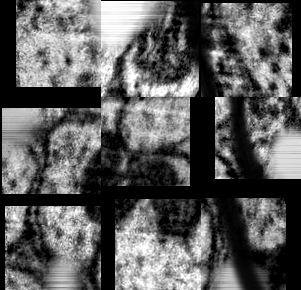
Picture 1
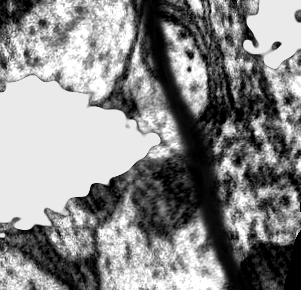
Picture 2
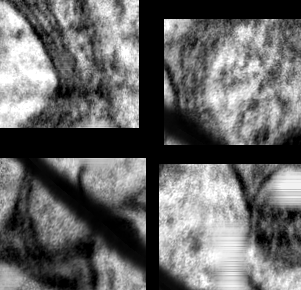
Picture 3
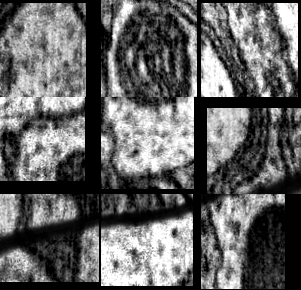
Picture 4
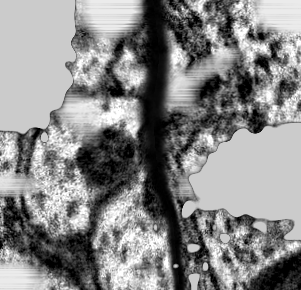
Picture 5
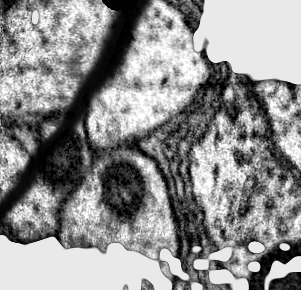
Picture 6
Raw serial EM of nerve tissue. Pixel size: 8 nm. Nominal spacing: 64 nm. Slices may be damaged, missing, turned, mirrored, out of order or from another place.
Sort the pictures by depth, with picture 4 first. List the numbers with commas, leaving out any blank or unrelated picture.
4, 2, 1, 3, 6, 5

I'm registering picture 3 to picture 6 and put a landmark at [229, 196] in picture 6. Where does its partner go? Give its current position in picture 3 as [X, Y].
[238, 95]

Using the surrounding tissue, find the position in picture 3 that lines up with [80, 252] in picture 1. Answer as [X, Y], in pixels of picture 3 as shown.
[77, 231]

